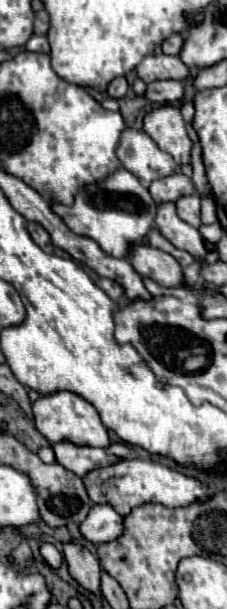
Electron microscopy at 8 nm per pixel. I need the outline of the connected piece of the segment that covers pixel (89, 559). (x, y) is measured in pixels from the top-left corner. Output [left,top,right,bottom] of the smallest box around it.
[63,543,101,593]

